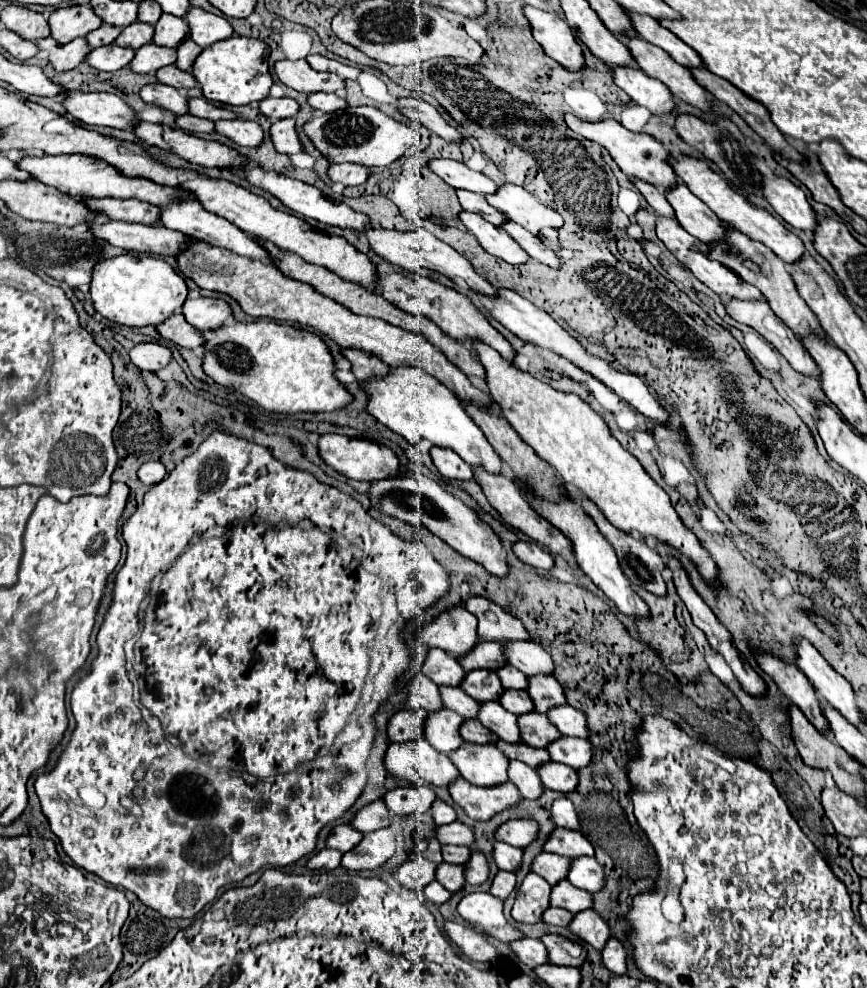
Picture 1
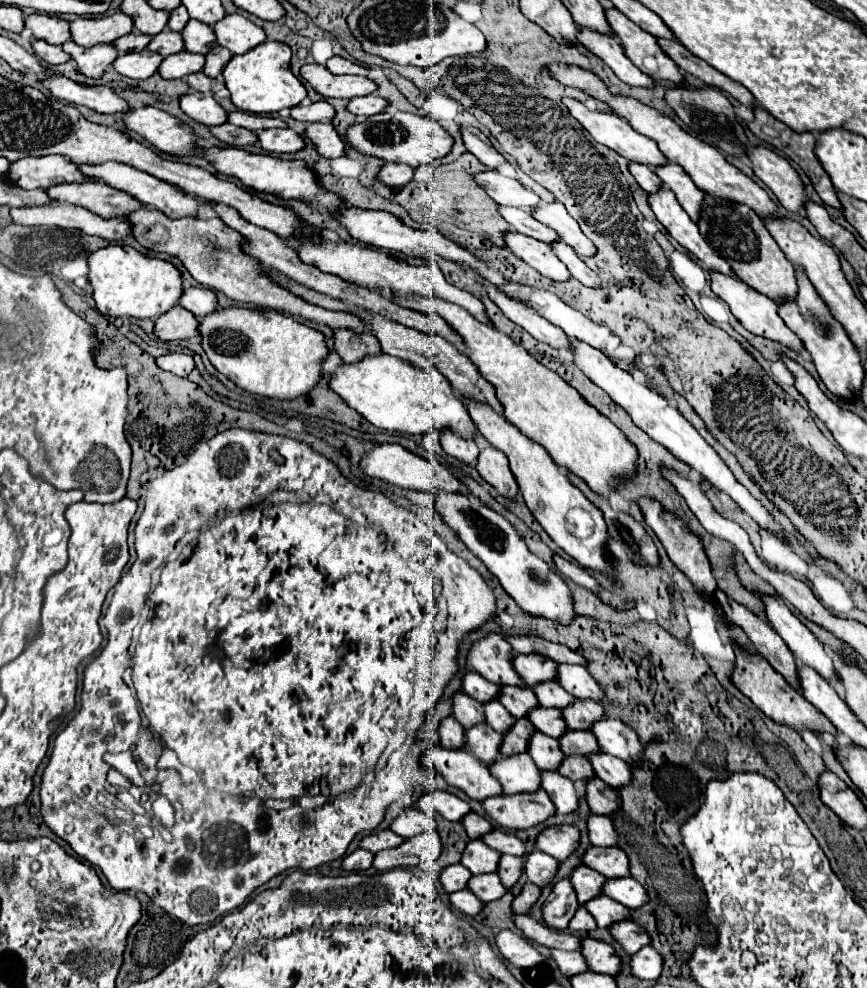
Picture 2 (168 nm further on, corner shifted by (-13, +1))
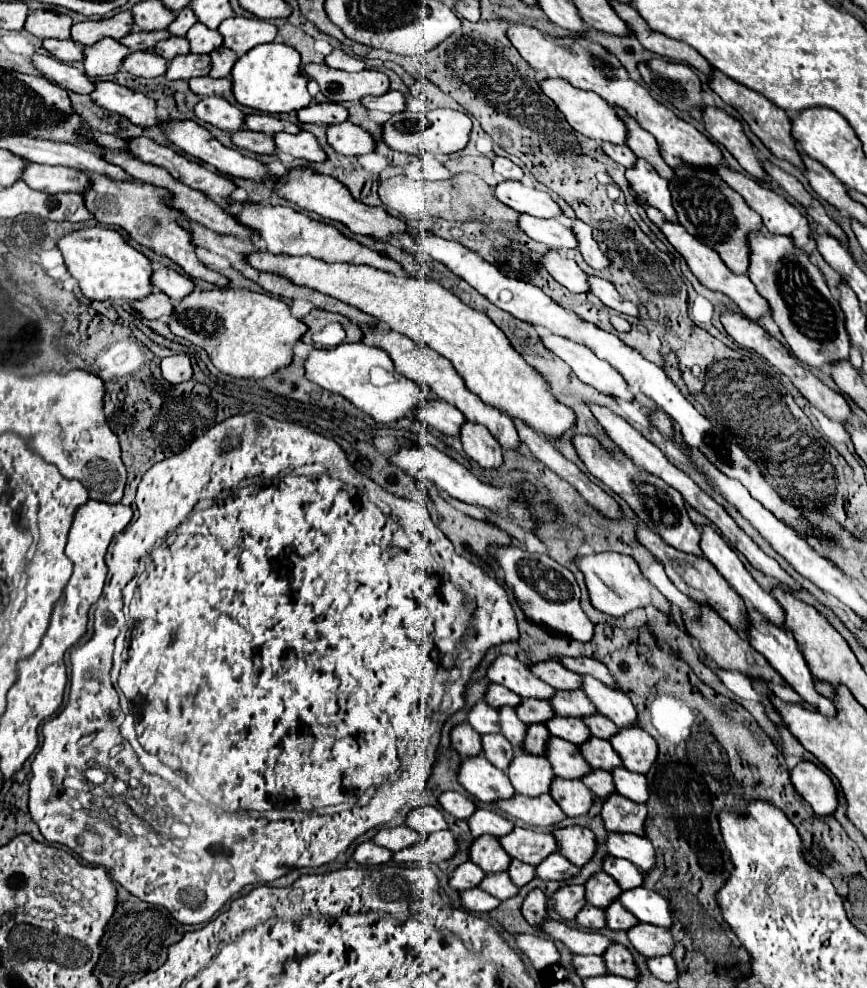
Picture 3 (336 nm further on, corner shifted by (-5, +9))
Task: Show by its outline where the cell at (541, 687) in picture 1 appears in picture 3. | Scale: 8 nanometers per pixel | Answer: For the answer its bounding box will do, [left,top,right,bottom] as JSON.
[584,714,618,740]

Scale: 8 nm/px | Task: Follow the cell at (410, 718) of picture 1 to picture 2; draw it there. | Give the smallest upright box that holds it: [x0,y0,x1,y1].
[438,718,464,748]

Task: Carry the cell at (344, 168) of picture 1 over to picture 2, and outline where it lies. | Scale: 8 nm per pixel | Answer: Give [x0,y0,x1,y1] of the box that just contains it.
[376,164,414,186]

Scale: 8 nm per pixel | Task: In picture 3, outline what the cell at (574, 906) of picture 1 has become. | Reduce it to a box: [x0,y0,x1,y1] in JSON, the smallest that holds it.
[606,902,640,930]

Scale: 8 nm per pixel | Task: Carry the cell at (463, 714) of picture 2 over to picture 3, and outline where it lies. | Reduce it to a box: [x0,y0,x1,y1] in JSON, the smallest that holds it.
[468,702,500,734]

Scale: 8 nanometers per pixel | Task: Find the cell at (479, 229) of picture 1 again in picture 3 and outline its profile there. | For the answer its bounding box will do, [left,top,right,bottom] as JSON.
[542,252,590,294]

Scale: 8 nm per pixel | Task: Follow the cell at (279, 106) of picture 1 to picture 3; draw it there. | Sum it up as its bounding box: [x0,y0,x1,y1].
[298,102,348,126]

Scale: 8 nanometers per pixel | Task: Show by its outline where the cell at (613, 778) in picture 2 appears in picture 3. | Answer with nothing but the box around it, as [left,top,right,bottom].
[612,768,648,804]

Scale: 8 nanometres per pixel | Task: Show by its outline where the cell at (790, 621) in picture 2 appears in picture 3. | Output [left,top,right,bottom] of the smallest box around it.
[700,526,784,626]

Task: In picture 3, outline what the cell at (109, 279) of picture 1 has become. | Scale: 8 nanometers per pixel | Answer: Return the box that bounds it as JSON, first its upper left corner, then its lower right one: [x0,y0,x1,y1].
[58,228,152,300]

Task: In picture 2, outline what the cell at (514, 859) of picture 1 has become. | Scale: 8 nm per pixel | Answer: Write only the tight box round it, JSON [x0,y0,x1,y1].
[524,850,558,886]

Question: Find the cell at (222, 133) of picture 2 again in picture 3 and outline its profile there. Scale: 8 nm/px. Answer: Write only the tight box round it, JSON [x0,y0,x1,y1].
[232,130,278,154]

